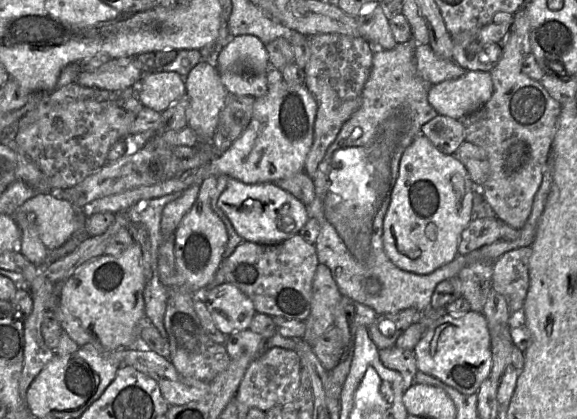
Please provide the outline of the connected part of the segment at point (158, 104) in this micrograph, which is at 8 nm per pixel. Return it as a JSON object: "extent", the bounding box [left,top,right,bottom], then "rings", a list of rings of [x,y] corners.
{"extent":[137,72,185,113],"rings":[[[152,72],[142,79],[137,97],[145,106],[163,113],[185,95],[185,77],[177,72]]]}

